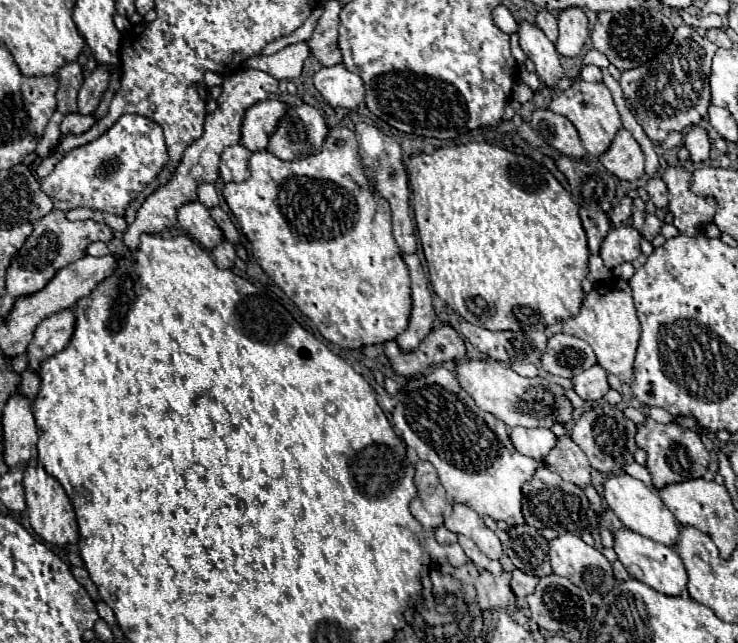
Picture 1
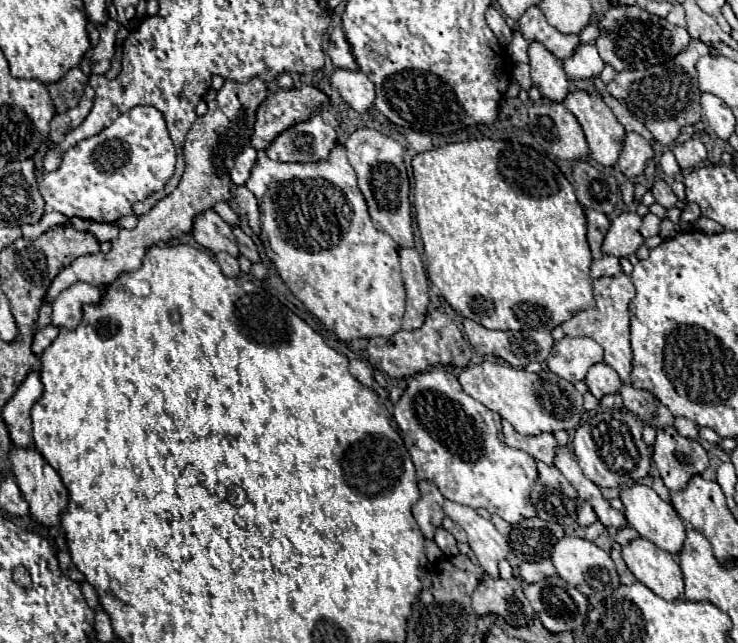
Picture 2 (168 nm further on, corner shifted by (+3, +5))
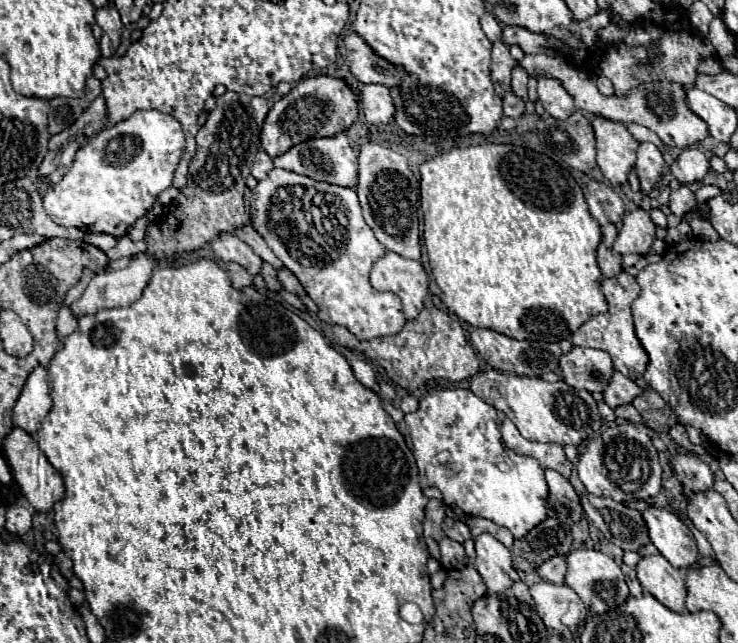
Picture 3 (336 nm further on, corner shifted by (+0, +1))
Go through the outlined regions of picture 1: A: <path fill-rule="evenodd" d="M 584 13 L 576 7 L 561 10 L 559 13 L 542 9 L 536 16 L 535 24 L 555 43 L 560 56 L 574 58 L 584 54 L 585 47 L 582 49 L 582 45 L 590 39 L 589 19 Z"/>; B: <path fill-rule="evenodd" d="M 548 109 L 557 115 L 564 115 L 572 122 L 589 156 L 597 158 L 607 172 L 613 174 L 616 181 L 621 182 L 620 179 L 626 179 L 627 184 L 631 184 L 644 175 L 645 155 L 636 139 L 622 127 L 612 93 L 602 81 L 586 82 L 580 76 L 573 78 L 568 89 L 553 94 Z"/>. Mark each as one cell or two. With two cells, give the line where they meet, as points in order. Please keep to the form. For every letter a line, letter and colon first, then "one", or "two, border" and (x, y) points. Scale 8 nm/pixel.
A: two, border (556, 13), (558, 35), (555, 42)
B: two, border (623, 128), (613, 136), (607, 147), (596, 157)

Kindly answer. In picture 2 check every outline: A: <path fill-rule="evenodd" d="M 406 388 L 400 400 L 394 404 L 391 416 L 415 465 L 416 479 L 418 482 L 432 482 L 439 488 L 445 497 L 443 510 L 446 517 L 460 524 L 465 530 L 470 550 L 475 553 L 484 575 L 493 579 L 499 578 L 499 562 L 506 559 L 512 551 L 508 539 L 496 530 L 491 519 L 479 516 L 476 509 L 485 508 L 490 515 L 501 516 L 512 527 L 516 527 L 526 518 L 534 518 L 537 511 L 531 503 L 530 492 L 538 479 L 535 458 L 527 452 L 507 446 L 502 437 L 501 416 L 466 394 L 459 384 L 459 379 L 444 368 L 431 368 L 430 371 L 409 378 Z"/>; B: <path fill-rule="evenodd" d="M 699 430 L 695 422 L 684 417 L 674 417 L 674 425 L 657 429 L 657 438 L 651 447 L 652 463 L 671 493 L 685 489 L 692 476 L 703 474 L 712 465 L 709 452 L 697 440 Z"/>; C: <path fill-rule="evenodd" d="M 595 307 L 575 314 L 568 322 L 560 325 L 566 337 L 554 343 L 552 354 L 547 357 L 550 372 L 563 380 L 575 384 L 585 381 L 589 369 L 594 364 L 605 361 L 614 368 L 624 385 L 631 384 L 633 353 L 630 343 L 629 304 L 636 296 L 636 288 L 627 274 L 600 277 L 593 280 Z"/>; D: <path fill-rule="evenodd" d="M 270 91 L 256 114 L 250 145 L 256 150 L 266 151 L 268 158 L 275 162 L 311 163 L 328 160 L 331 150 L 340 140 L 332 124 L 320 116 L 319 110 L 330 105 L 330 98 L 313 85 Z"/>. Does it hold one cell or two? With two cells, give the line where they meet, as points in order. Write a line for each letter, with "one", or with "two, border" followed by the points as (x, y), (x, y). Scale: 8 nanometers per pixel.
A: two, border (445, 499), (450, 499), (475, 509)
B: two, border (674, 425), (685, 437), (696, 439)
C: two, border (566, 337), (592, 337), (603, 349), (604, 360)
D: two, border (318, 112), (314, 112), (305, 120), (285, 129), (266, 148), (266, 151)

